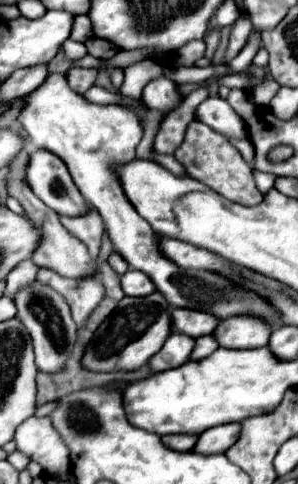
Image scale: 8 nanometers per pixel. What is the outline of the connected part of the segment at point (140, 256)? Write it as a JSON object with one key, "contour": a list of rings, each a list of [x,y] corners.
{"contour":[[[49,74],[47,80],[35,92],[23,96],[23,100],[25,108],[21,108],[17,122],[19,128],[31,138],[31,146],[55,152],[67,164],[79,192],[99,210],[115,252],[121,254],[133,270],[141,270],[151,276],[157,290],[165,294],[169,304],[175,308],[205,310],[221,320],[235,314],[253,314],[273,322],[273,326],[279,326],[279,316],[273,306],[255,292],[243,290],[241,286],[231,284],[225,276],[213,272],[179,268],[159,252],[153,228],[135,212],[135,208],[131,208],[131,202],[123,196],[123,188],[119,188],[117,178],[119,164],[127,164],[135,158],[135,148],[143,134],[139,116],[133,110],[91,104],[81,94],[71,90],[65,74]]]}

